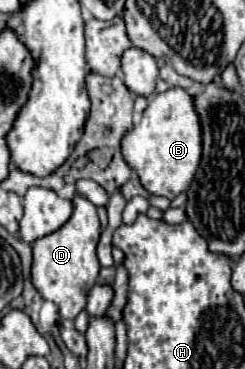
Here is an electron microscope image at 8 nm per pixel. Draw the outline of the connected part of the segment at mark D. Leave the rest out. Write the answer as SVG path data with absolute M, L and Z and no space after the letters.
M80 194L72 198L72 206L74 212L64 226L32 244L34 250L32 284L46 300L52 300L58 306L60 316L68 320L74 320L78 312L86 308L86 292L90 292L90 288L96 284L100 270L96 258L96 244L100 238L96 206Z

